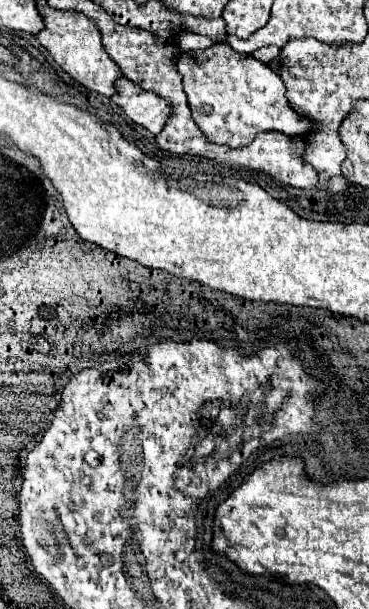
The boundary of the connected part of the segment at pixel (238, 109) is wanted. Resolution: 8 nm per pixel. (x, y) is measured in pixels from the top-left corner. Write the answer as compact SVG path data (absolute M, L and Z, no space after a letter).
M224 44L184 52L178 60L178 72L184 78L182 84L190 102L192 118L206 138L216 144L240 148L248 146L258 132L266 130L282 134L306 134L318 130L318 124L290 108L286 100L286 84L282 84L282 78L274 74L270 66L252 56L238 54Z

